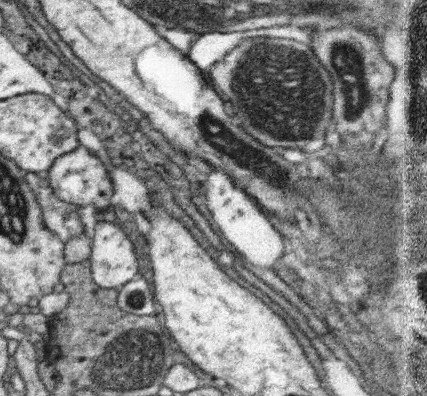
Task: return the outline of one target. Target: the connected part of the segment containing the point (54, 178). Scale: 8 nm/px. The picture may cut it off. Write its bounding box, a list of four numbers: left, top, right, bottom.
[45,145,114,211]

